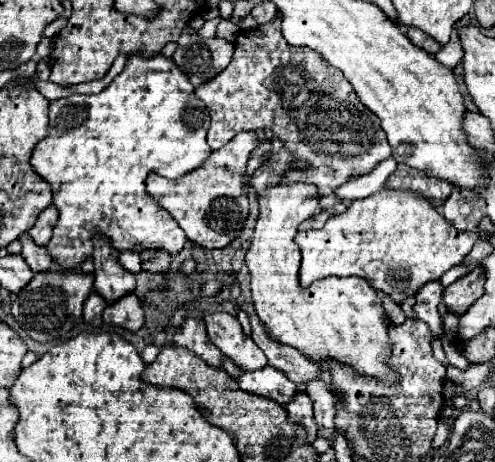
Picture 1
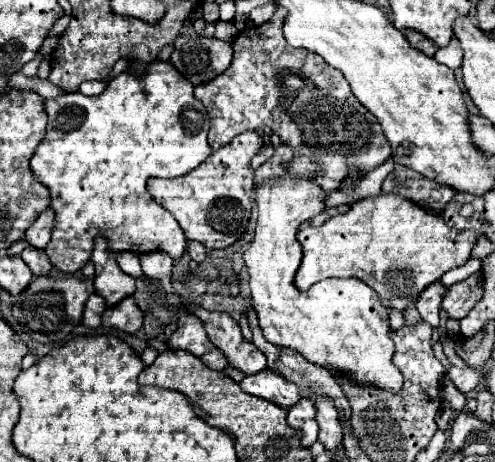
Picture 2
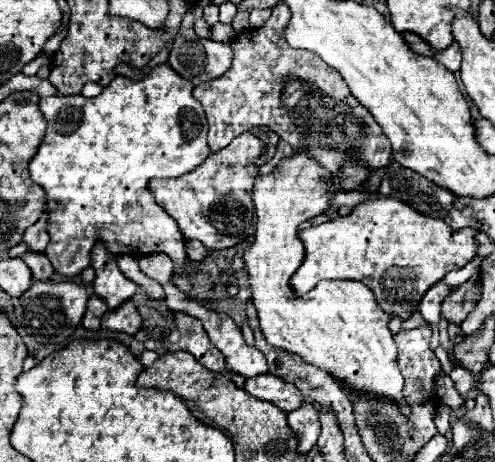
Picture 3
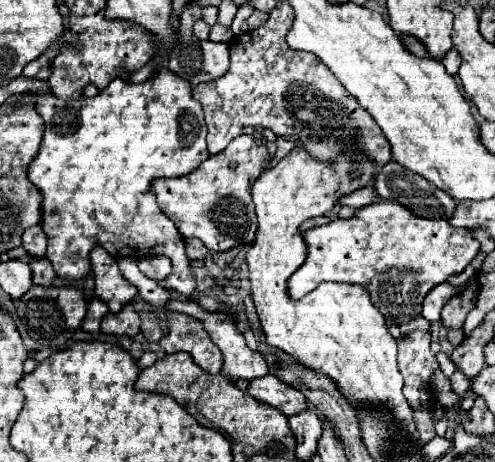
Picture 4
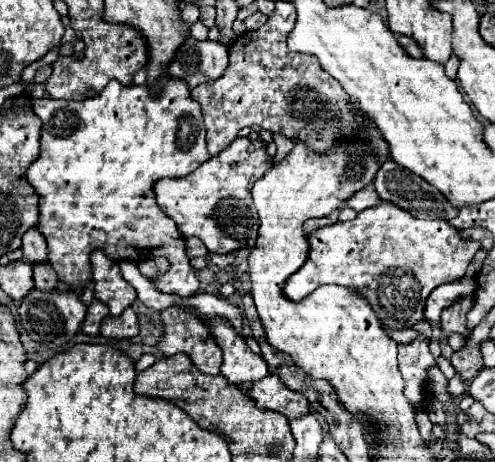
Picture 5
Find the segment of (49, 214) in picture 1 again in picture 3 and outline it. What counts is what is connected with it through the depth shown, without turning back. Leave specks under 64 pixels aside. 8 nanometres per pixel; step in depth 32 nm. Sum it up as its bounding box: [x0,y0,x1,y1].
[24,212,50,252]

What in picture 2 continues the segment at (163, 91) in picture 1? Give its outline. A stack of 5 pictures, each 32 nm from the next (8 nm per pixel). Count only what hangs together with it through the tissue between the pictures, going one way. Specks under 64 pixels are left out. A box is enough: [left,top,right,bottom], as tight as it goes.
[30,62,212,274]

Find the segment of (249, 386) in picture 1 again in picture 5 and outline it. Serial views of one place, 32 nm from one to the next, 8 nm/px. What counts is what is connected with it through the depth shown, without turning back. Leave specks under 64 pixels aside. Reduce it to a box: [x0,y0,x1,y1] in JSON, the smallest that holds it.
[248,374,312,420]

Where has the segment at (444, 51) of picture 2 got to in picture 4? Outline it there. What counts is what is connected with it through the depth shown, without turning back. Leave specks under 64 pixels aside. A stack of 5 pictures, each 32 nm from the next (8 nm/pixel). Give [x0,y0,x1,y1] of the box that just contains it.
[442,48,460,74]

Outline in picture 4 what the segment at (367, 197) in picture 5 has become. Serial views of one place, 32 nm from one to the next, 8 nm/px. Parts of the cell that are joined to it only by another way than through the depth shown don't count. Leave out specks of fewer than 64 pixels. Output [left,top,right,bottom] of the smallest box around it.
[340,184,376,208]

